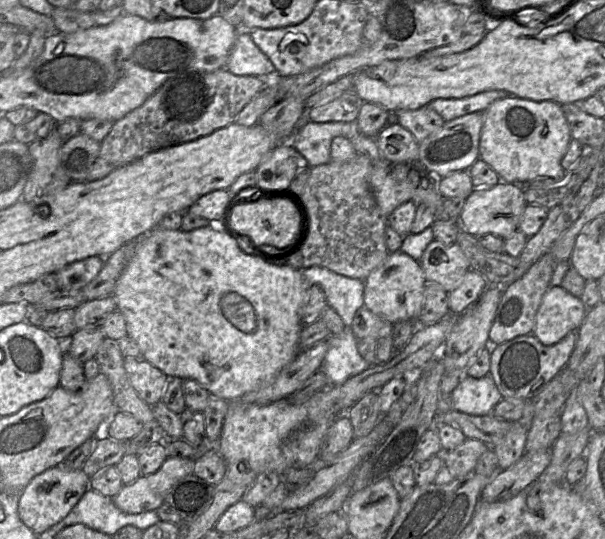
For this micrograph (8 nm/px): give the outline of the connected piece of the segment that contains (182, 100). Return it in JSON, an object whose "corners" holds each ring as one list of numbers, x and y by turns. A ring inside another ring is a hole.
{"corners":[[226,68,213,72,185,71,167,79,141,106,117,120,101,142,99,158,116,167,136,161,146,154,208,136,235,123,243,108,263,90,267,79,260,76,234,75]]}

